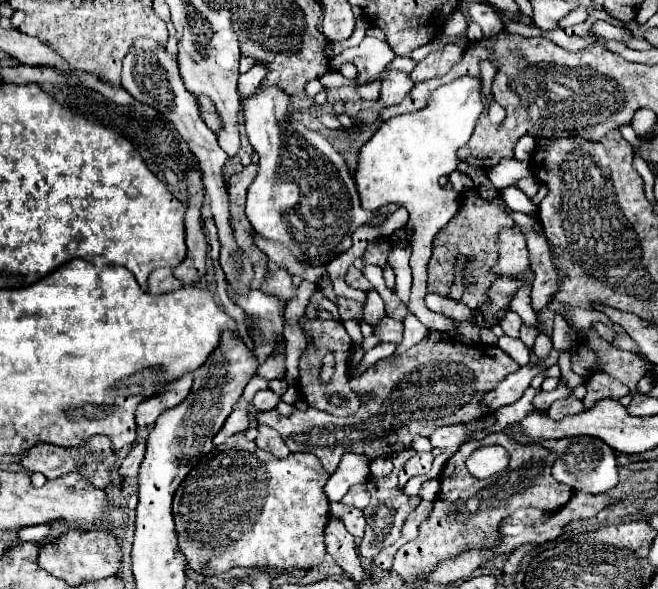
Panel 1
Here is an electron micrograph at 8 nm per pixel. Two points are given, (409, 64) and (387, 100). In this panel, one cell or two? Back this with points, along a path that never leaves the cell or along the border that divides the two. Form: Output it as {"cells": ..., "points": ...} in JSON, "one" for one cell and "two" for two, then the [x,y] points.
{"cells":"two","points":[[381,83],[382,81],[384,81],[384,77],[386,77],[386,75],[388,75],[388,73],[392,70],[403,71],[403,73],[409,74]]}

